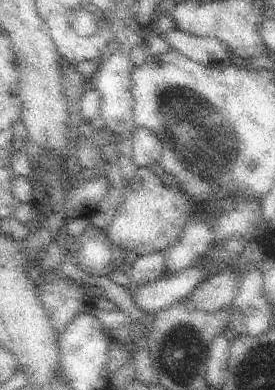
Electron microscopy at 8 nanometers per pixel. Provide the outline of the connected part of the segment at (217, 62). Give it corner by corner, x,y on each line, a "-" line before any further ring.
173,29
171,33
161,35
167,45
173,51
179,51
187,59
203,65
203,67
213,67
213,69
225,69
225,67
239,67
247,69
247,59
241,59
233,51
227,49
223,41
217,37
199,37
199,35
189,35
185,31

